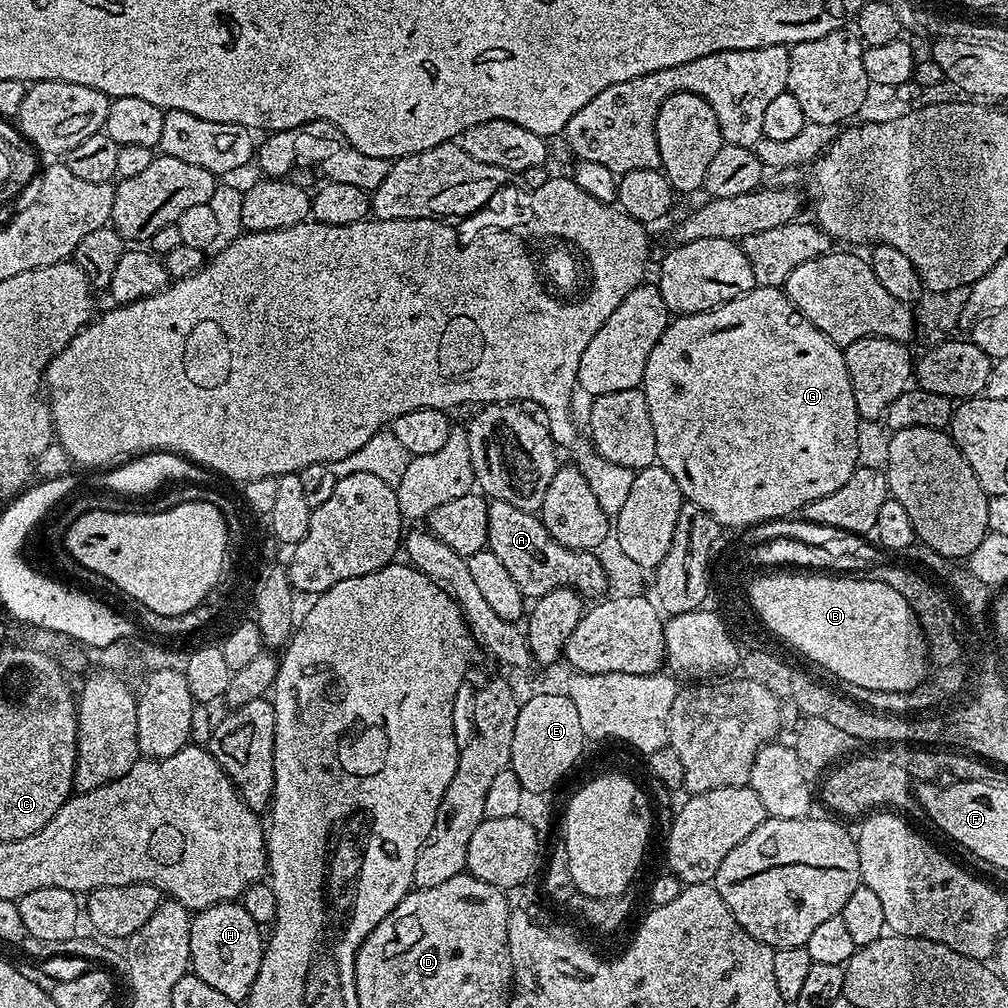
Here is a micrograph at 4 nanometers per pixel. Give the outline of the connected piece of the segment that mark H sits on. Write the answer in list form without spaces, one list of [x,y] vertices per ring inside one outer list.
[[[225,902],[209,908],[201,908],[192,916],[190,926],[190,968],[202,982],[214,986],[226,998],[237,1002],[248,999],[254,986],[254,978],[258,978],[258,966],[262,966],[262,954],[266,947],[261,925],[246,914],[243,903]]]

